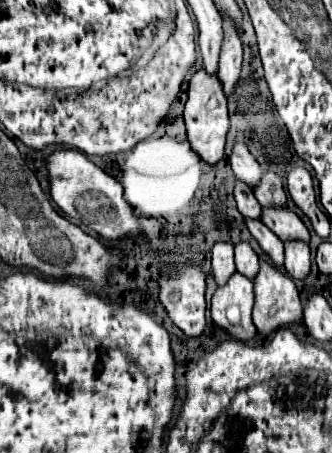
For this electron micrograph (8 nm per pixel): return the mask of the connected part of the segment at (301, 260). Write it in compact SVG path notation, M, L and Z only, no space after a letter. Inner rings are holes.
M286 243L286 273L304 281L310 275L310 249L304 243Z

